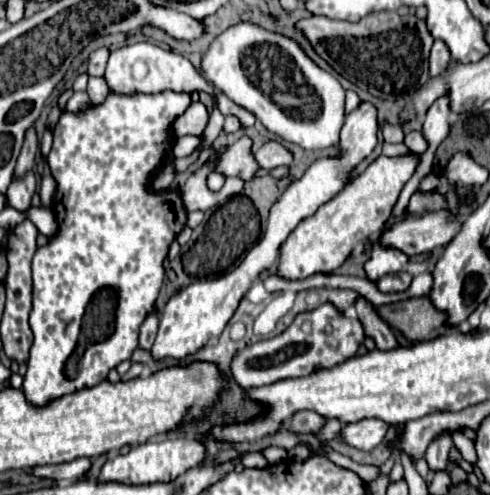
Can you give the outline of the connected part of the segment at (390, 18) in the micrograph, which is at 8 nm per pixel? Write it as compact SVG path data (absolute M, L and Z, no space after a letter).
M378 12L358 22L310 16L298 20L296 28L308 38L314 52L338 74L380 100L400 102L430 80L428 54L434 36L426 28L426 22L418 20L414 14L400 16L398 12Z

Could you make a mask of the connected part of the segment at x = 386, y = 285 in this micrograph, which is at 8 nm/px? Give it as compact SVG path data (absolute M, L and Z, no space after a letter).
M396 272L396 274L388 274L388 276L384 276L382 280L378 280L378 290L380 292L404 292L404 290L408 290L410 288L410 284L412 284L412 274L410 272Z

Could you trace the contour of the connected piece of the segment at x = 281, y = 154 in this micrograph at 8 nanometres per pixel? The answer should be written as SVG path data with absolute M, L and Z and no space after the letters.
M268 140L258 152L256 152L256 160L260 162L262 168L270 170L270 168L276 168L276 166L282 166L282 164L290 164L292 162L292 152L280 144L280 142L274 142L274 140Z

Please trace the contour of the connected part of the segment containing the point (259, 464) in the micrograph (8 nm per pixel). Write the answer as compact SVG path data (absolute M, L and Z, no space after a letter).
M261 452L249 453L241 459L245 468L265 468L268 466L267 460Z

